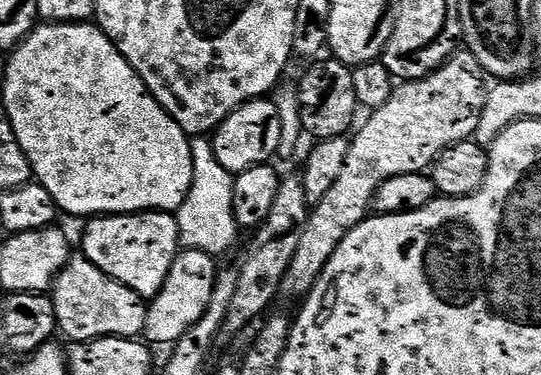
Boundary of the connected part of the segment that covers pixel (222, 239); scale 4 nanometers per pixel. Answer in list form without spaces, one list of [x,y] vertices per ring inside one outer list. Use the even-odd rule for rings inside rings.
[[[194,138],[189,148],[193,158],[193,180],[183,205],[175,212],[177,232],[181,238],[180,246],[201,251],[197,253],[205,257],[214,257],[213,255],[223,254],[236,241],[239,234],[233,213],[234,176],[230,175],[227,169],[223,169],[223,165],[219,165],[213,152],[213,144],[208,138]]]

